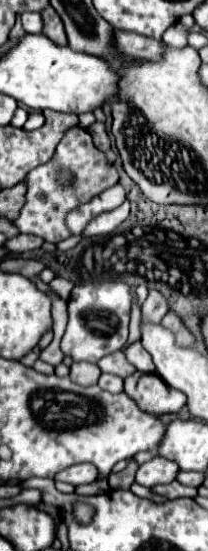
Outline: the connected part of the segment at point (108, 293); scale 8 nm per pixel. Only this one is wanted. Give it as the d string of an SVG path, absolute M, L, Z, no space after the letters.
M85 281L73 287L69 297L69 321L61 339L61 351L73 361L97 363L101 357L123 349L129 335L129 285L121 281Z

